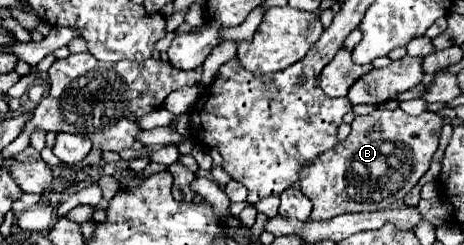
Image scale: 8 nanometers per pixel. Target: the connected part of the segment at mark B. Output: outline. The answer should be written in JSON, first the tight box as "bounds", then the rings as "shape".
{"bounds":[299,109,441,221],"shape":[[[375,109],[365,117],[355,117],[345,141],[317,155],[299,171],[301,191],[313,203],[311,219],[327,221],[343,213],[381,211],[403,199],[429,169],[441,127],[441,115],[429,111],[413,117],[401,109]]]}

